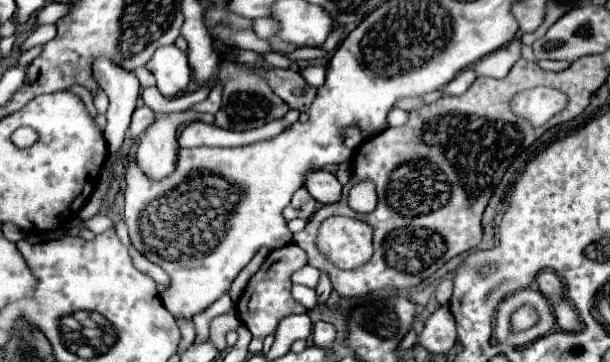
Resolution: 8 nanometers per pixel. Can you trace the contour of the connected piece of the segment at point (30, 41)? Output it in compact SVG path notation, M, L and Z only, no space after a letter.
M44 25L44 27L38 27L36 31L32 31L22 43L20 43L20 51L28 51L28 49L32 49L32 47L36 47L36 45L44 45L44 43L48 43L52 37L56 35L56 27L54 25Z

